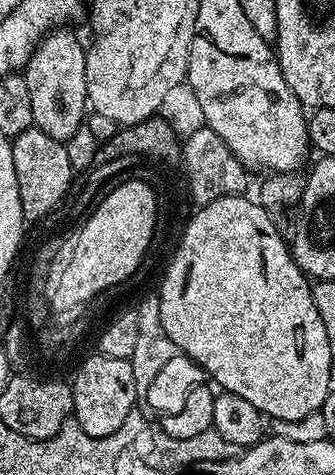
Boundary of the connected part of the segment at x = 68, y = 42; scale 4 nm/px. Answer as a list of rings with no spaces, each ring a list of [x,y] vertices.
[[[50,32],[36,45],[28,65],[22,73],[26,88],[30,88],[30,112],[34,114],[33,125],[48,136],[68,141],[76,130],[85,123],[88,106],[86,88],[86,46],[68,32]]]

